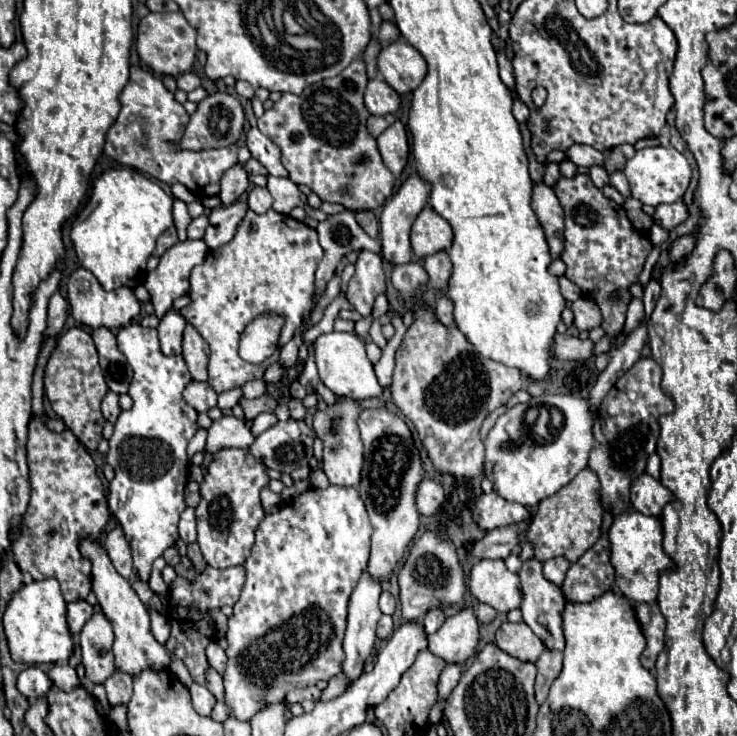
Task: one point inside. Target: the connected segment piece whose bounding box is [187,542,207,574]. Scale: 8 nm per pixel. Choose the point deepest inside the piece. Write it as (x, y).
(193, 551)

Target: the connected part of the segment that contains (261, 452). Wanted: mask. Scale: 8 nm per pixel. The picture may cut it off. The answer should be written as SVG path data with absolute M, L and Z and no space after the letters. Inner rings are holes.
M303 420L277 422L255 438L249 452L267 468L291 474L313 458L313 430Z

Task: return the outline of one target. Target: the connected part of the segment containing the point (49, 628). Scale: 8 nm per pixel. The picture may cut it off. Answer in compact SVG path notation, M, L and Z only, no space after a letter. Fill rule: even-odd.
M47 578L41 582L25 584L17 594L11 596L3 614L3 628L9 642L11 658L25 664L43 662L67 662L73 654L73 636L67 630L67 604L61 596L59 582Z

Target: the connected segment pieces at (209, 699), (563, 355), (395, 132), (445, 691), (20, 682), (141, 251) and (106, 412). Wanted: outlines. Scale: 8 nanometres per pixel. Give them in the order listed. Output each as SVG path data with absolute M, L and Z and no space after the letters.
M193 684L191 688L191 700L193 700L193 708L199 716L209 716L213 706L215 706L215 696L203 686L203 684Z
M557 334L555 336L555 350L553 354L561 360L587 360L593 354L593 342L573 338L569 334Z
M397 120L395 124L391 124L379 138L377 138L377 146L379 152L383 156L385 166L399 176L405 162L407 162L407 154L409 154L409 144L407 144L407 134L405 134L405 126Z
M449 664L449 666L443 670L443 674L441 674L441 678L439 678L439 700L447 698L447 696L451 694L451 690L453 690L453 688L457 686L457 682L459 682L461 672L463 672L463 666L461 666L461 664Z
M39 666L25 668L19 674L19 678L17 678L17 690L23 696L27 696L29 700L35 700L35 698L45 696L51 686L53 686L53 682L49 680L49 676Z
M109 168L109 170L105 170L93 182L91 196L71 226L71 240L73 240L73 248L77 252L79 262L89 272L95 274L95 278L99 280L99 284L105 290L115 290L119 286L135 288L135 286L143 284L145 274L147 274L145 266L147 266L147 260L155 248L157 238L167 228L173 226L171 208L173 208L173 198L169 194L165 194L165 190L157 182L149 180L139 170L133 170L133 168Z
M109 390L109 392L105 394L105 398L103 398L103 402L101 402L101 412L103 412L103 416L105 416L107 422L113 424L113 422L117 420L121 408L119 408L119 396L117 396L115 392Z

